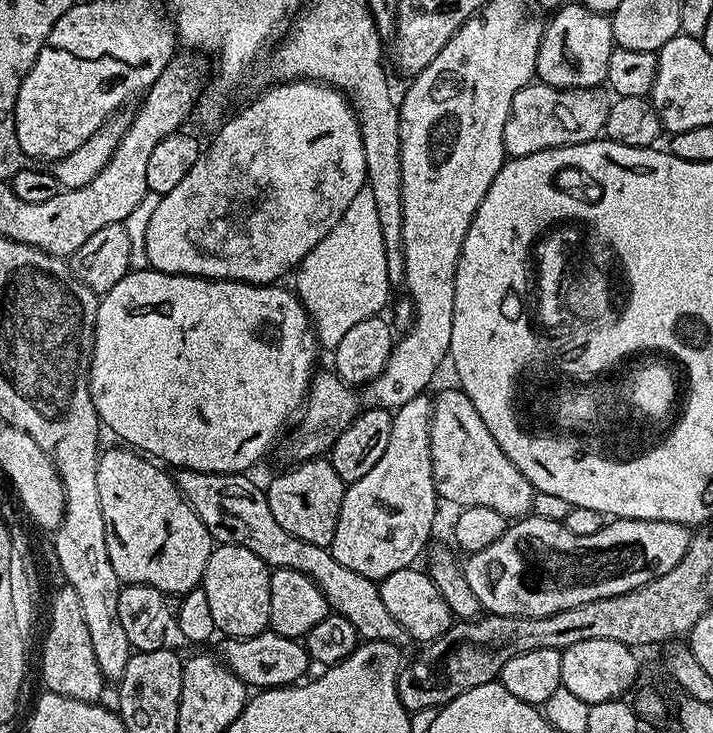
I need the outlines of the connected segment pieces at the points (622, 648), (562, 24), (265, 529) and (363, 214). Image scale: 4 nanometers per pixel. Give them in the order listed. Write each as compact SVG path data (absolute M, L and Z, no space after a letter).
M610 639L576 642L561 651L561 687L587 704L621 699L637 685L638 660L633 652L635 651L629 645Z
M582 2L567 4L555 9L553 16L556 17L544 24L535 79L555 88L599 89L607 81L606 66L610 66L610 54L616 42L611 19L603 12L590 10Z
M182 468L175 473L174 479L178 490L187 498L188 505L194 510L194 514L198 514L202 526L206 526L206 530L216 544L246 546L246 550L254 550L254 554L258 554L258 558L262 558L262 562L266 562L269 569L285 568L306 574L318 586L318 590L322 590L329 609L335 615L345 616L350 626L354 626L357 637L361 641L381 640L397 646L409 643L408 631L394 619L394 614L390 614L390 610L386 610L382 602L379 583L362 574L354 574L354 570L346 570L346 566L342 566L342 562L338 562L338 558L334 558L329 549L319 548L310 542L302 542L302 538L294 538L294 534L286 534L286 530L278 526L278 521L274 519L274 514L270 511L267 491L261 485L259 488L250 477L251 475L238 472L199 472Z
M367 186L354 194L354 202L350 202L346 214L338 218L338 226L306 254L294 275L294 291L308 311L321 349L335 350L354 322L381 315L389 307L386 246L382 242L382 226L378 226L374 194Z

